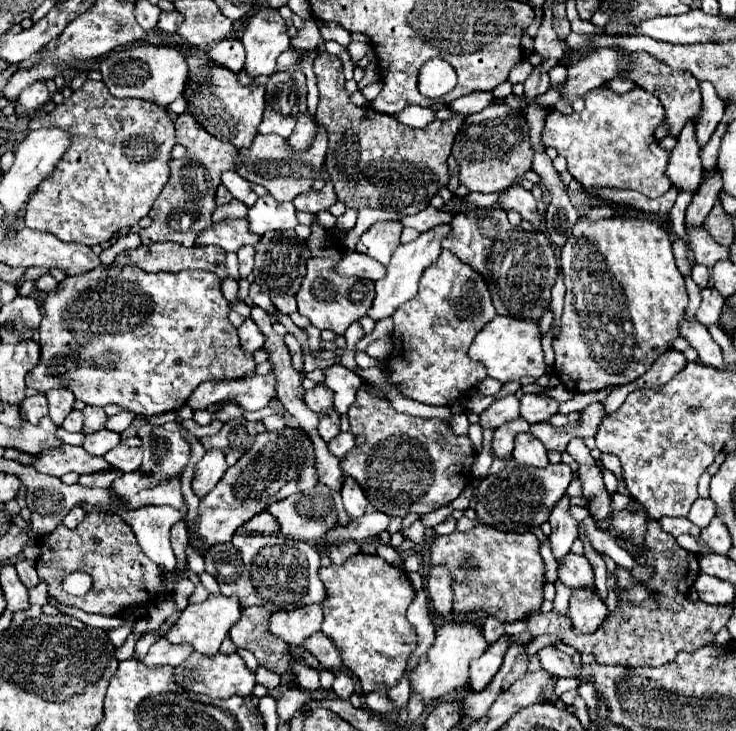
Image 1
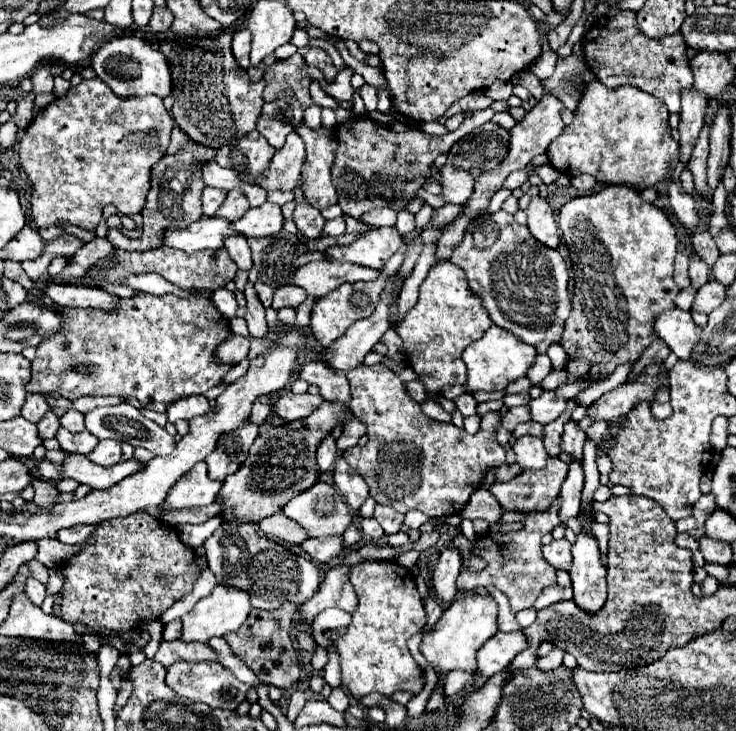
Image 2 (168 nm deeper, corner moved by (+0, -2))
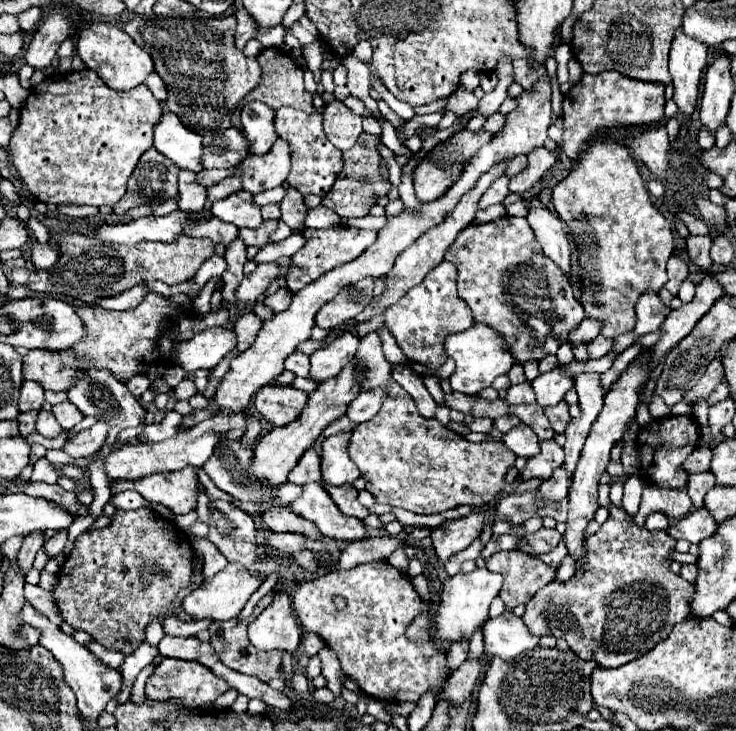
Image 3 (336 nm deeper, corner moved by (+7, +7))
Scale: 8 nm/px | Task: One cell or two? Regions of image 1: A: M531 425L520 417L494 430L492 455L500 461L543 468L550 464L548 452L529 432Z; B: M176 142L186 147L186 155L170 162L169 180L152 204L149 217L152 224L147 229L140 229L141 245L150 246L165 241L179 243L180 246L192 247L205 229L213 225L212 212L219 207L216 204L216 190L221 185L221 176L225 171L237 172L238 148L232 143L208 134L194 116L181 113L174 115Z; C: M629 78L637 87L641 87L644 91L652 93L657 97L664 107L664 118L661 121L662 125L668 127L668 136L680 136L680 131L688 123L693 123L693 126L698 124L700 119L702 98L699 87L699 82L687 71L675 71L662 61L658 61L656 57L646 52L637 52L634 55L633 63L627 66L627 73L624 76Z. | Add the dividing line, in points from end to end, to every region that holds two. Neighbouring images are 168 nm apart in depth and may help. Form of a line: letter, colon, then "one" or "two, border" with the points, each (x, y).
A: two, border (528, 432), (523, 430), (514, 438), (512, 460)
B: one
C: one

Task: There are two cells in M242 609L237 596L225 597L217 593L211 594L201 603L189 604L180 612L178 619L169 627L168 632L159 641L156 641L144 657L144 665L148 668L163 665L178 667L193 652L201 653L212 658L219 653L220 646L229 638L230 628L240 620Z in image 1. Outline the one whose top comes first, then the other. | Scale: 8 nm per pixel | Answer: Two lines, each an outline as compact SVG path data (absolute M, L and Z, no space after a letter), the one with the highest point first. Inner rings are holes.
M211 594L205 601L189 604L183 609L164 637L168 643L188 644L194 648L194 652L212 658L219 653L224 640L229 638L230 628L240 620L241 614L242 609L237 596Z
M165 637L156 641L144 657L144 665L148 668L161 667L163 665L178 667L180 663L186 660L194 648L188 644L172 644L166 641Z

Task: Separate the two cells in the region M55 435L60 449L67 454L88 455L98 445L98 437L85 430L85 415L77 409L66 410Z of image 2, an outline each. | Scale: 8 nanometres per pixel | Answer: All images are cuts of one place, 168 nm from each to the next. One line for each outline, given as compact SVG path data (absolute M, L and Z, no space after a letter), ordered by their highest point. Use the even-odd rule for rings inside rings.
M77 409L66 410L60 418L60 425L72 434L85 430L85 415Z
M60 426L55 435L60 449L67 454L88 455L98 445L98 437L92 435L88 430L72 434L71 431Z

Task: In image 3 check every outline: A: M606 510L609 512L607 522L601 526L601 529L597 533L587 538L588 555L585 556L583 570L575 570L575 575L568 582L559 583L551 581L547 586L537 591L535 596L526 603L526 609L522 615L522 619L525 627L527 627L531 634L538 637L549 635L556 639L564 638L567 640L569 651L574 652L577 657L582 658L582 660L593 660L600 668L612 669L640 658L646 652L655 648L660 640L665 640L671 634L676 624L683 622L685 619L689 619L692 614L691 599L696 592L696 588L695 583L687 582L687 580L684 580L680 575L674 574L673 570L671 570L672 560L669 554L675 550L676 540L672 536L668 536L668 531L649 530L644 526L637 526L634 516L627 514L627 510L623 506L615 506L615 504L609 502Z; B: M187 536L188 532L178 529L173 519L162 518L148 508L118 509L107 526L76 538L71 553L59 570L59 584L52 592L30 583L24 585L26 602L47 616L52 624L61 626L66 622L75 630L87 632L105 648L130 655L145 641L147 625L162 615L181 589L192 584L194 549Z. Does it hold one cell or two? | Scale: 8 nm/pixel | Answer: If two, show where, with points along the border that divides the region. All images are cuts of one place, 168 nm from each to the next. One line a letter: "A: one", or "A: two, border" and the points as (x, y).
A: one
B: two, border (52, 592), (52, 600), (56, 606), (57, 614), (62, 621)

